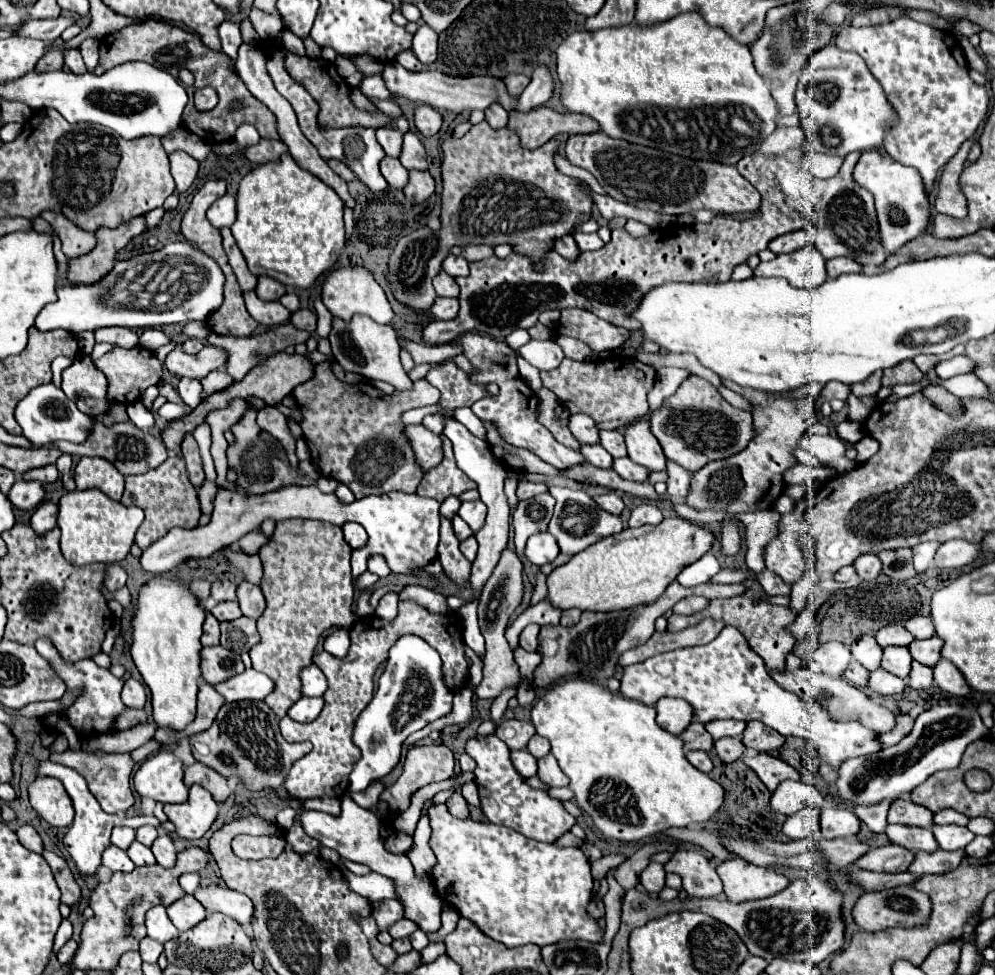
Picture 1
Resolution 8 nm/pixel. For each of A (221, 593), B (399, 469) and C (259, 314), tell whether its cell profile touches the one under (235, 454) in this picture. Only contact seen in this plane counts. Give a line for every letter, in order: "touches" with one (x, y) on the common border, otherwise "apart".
A: apart
B: touches (316, 466)
C: apart

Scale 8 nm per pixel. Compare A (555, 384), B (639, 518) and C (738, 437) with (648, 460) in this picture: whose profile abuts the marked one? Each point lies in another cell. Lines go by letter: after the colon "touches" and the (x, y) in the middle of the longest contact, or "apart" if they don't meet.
A: touches (635, 420)
B: apart
C: touches (657, 439)

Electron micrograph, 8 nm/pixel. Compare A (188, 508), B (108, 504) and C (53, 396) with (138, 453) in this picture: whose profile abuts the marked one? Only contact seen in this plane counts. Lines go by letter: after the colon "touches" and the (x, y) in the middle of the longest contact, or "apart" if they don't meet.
A: touches (148, 470)
B: apart
C: touches (73, 442)

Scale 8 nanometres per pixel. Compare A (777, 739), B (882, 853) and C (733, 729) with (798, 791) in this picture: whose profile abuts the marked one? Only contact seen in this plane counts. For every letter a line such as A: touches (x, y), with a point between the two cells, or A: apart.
A: apart
B: apart
C: apart

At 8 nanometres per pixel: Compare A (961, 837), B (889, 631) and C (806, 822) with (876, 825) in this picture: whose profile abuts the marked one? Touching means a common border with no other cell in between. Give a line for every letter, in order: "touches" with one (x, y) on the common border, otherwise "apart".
A: apart
B: apart
C: apart

